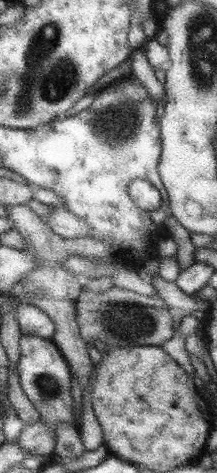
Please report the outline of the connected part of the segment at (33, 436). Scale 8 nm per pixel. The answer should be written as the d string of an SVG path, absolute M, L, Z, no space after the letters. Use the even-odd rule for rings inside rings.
M41 421L25 425L17 441L30 457L55 453L56 433L51 432Z

